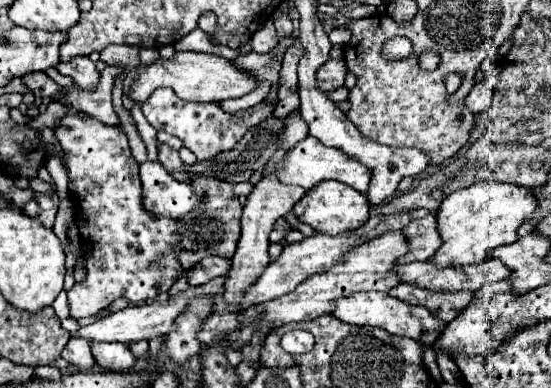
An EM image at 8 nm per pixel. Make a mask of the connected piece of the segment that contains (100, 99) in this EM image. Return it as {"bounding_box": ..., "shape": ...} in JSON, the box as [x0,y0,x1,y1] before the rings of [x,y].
{"bounding_box":[66,66,121,126],"shape":[[[106,66],[101,72],[98,88],[90,90],[90,92],[82,92],[76,86],[66,88],[68,92],[74,92],[74,96],[70,98],[70,102],[74,106],[82,108],[82,112],[90,112],[94,118],[102,120],[104,124],[118,126],[118,116],[116,116],[112,104],[112,89],[115,77],[121,70],[119,67]]]}

